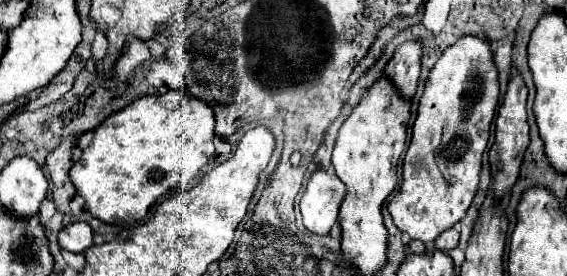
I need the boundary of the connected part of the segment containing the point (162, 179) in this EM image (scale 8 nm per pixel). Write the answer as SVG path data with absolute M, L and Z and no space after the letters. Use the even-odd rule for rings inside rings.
M169 89L163 95L145 95L125 109L109 115L97 129L93 143L83 151L81 159L71 167L71 181L85 199L91 215L109 225L131 225L147 215L147 209L169 189L191 181L201 167L215 157L215 117L213 109L183 89Z

